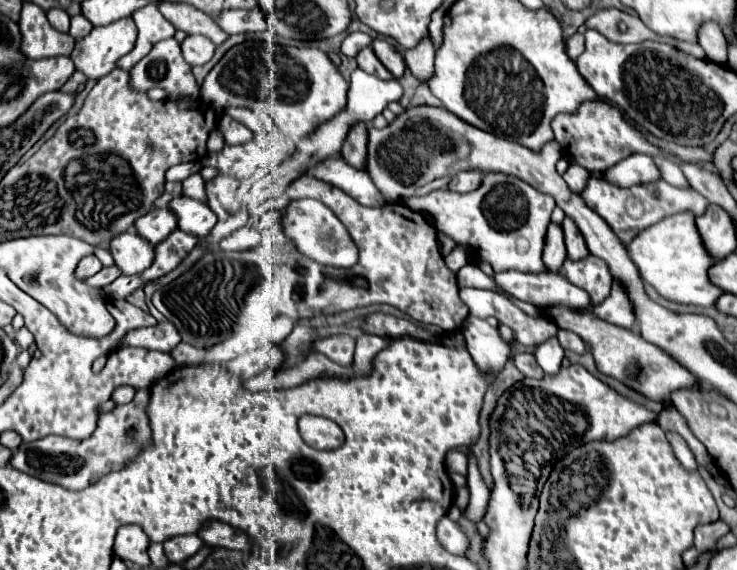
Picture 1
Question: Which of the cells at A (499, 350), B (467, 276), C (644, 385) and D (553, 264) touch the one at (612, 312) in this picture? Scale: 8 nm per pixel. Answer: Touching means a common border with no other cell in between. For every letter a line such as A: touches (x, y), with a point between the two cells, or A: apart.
A: apart
B: apart
C: touches (608, 321)
D: apart

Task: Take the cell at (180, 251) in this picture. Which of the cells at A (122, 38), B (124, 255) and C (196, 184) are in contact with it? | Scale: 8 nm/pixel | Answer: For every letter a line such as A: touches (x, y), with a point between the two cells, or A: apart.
A: apart
B: touches (152, 263)
C: apart

